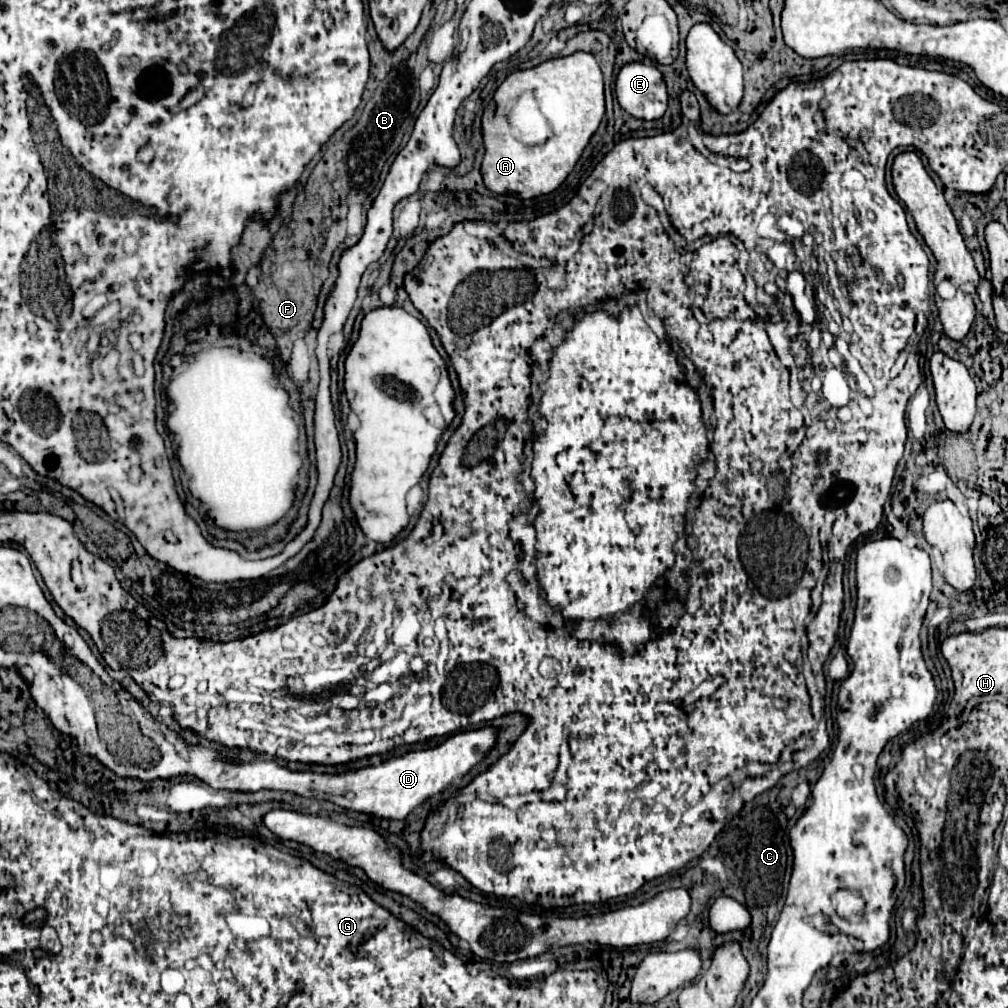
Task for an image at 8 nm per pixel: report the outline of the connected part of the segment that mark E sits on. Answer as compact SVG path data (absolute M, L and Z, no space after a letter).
M625 64L615 80L615 94L625 112L641 120L657 120L667 110L667 88L657 66Z

